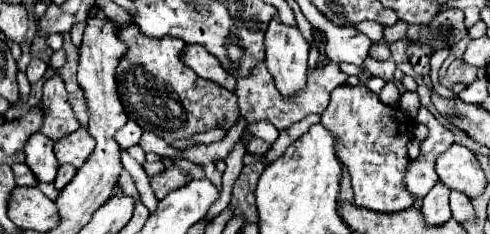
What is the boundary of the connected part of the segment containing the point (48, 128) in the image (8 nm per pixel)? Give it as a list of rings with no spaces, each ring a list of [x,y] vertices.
[[[59,77],[47,79],[43,85],[43,125],[39,131],[51,141],[59,141],[77,127],[79,123],[69,107],[63,81]]]

